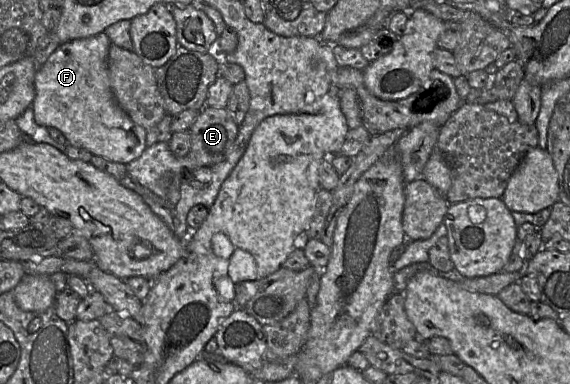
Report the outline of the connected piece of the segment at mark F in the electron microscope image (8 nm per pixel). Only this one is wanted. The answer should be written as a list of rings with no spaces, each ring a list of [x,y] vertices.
[[[104,32],[84,39],[76,39],[60,45],[40,66],[35,78],[35,97],[31,103],[35,122],[47,128],[60,130],[67,144],[88,150],[112,162],[128,164],[139,158],[148,147],[148,131],[136,124],[118,105],[110,86],[107,58],[112,42]]]

